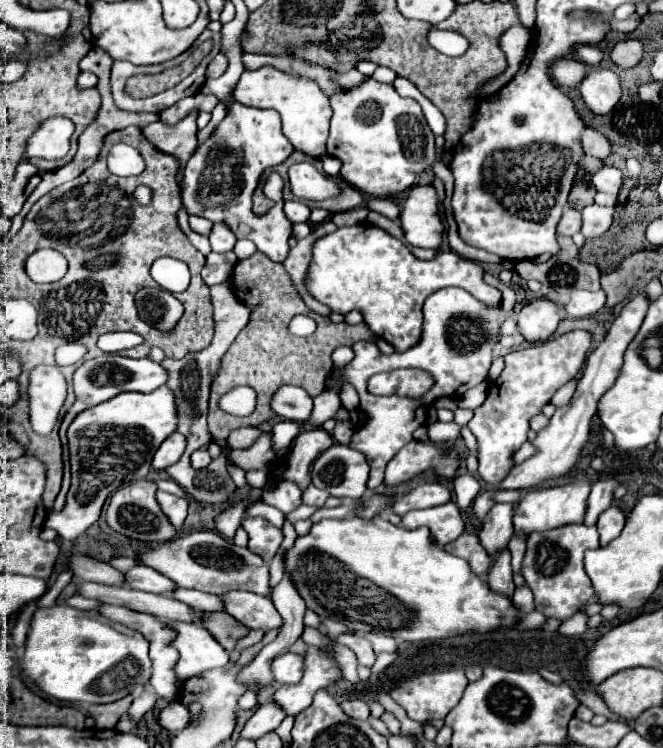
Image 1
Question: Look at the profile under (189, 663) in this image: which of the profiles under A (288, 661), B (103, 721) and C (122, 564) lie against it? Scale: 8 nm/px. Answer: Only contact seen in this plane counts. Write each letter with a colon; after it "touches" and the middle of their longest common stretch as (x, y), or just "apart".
A: apart
B: apart
C: apart

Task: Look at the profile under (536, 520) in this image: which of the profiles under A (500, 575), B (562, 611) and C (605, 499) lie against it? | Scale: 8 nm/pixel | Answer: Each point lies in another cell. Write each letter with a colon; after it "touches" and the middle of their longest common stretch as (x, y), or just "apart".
A: apart
B: touches (553, 528)
C: touches (585, 502)

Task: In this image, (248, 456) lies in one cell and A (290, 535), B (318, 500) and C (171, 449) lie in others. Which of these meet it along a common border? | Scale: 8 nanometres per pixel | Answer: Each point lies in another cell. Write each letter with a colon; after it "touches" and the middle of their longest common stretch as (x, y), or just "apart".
A: apart
B: apart
C: apart

